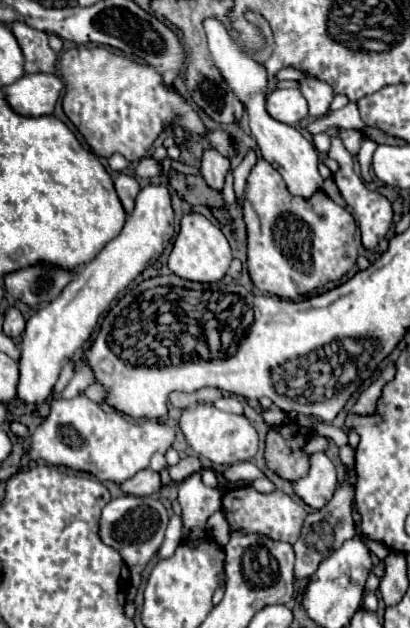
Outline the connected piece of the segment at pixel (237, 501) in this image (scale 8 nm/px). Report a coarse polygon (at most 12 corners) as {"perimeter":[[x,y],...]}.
{"perimeter":[[228,489],[230,531],[294,545],[308,515],[284,491]]}

